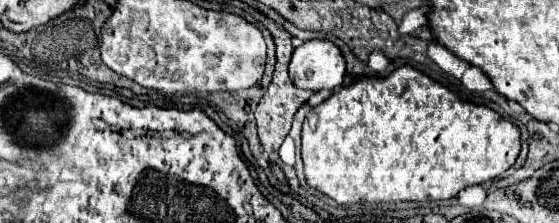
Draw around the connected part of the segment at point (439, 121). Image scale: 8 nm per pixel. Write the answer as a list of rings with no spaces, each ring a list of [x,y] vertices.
[[[408,64],[396,68],[388,76],[362,76],[356,82],[352,82],[350,86],[342,86],[340,90],[336,90],[328,100],[324,100],[312,112],[314,112],[314,116],[304,120],[304,128],[302,128],[302,160],[304,160],[306,182],[308,182],[308,186],[312,186],[312,188],[324,192],[326,196],[330,196],[332,200],[336,200],[338,204],[450,200],[466,186],[484,184],[484,182],[494,180],[500,174],[504,174],[516,162],[518,152],[520,152],[520,144],[522,144],[520,142],[520,128],[516,124],[504,120],[498,112],[494,112],[486,106],[464,102],[458,94],[454,94],[452,90],[442,86],[440,82],[432,80],[430,76],[422,74],[420,70],[416,70]]]

